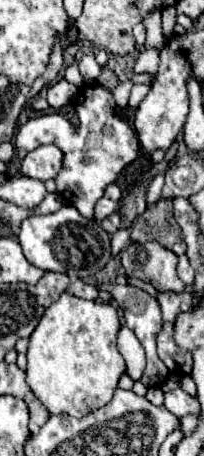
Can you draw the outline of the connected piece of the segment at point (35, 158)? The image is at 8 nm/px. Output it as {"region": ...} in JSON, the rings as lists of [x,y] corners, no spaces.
{"region":[[[57,145],[37,147],[21,161],[21,173],[39,181],[55,179],[61,167],[63,167],[63,153]]]}

